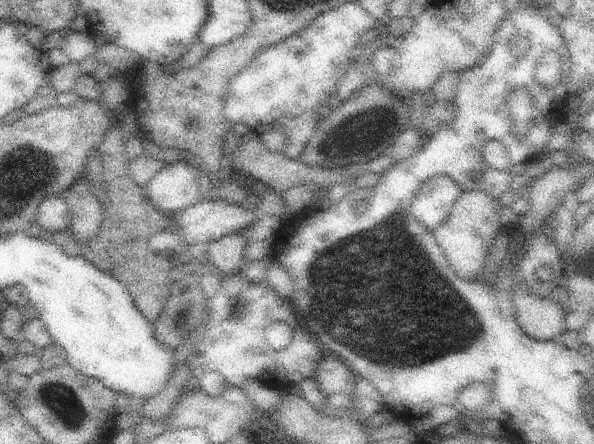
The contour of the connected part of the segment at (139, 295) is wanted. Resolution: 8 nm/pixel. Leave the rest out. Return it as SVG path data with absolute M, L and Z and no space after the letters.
M111 125L107 131L103 131L103 141L99 143L97 151L101 157L101 185L105 189L105 203L103 203L103 221L99 231L85 243L77 241L71 233L71 227L65 231L53 233L55 245L59 245L65 253L73 257L87 259L95 269L101 273L107 273L115 281L119 281L129 297L133 299L135 309L139 315L147 321L155 321L161 315L161 309L165 305L165 299L169 295L169 289L175 281L171 277L175 269L175 259L169 259L167 253L151 249L149 239L157 233L175 233L177 223L173 215L161 213L145 195L145 189L139 189L127 169L127 155L123 153L121 125Z

